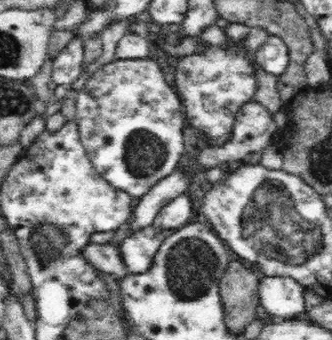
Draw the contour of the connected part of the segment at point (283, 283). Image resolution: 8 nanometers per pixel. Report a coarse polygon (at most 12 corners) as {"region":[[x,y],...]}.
{"region":[[265,276],[259,303],[276,320],[304,312],[304,289],[292,277]]}

